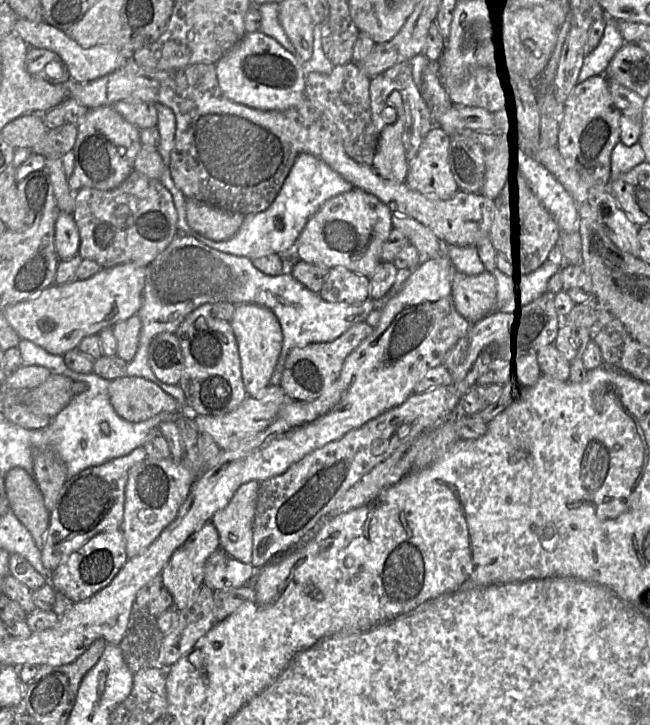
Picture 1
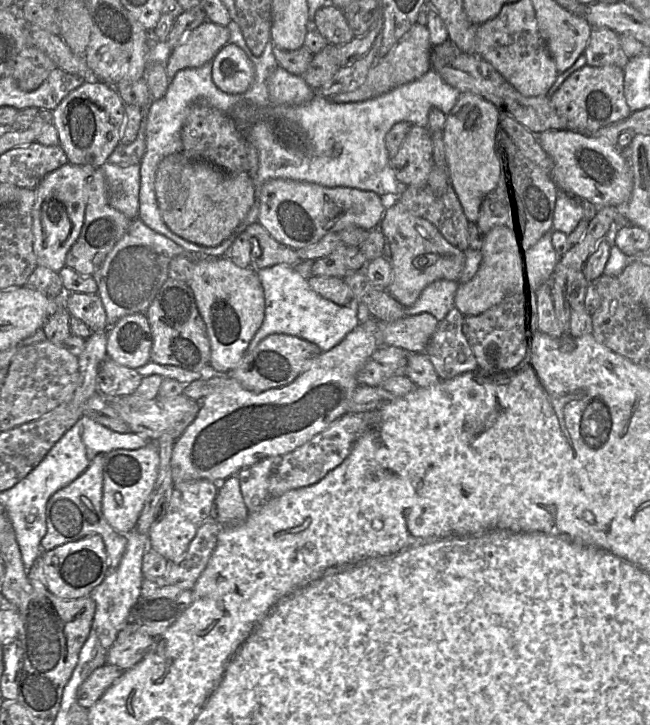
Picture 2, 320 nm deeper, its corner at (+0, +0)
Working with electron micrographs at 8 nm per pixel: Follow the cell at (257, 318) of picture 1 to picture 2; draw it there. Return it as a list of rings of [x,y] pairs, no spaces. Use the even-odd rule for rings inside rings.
[[[228,255],[203,257],[195,261],[189,286],[206,325],[210,341],[209,365],[217,372],[228,372],[242,360],[264,320],[265,298],[257,270],[236,265]]]

